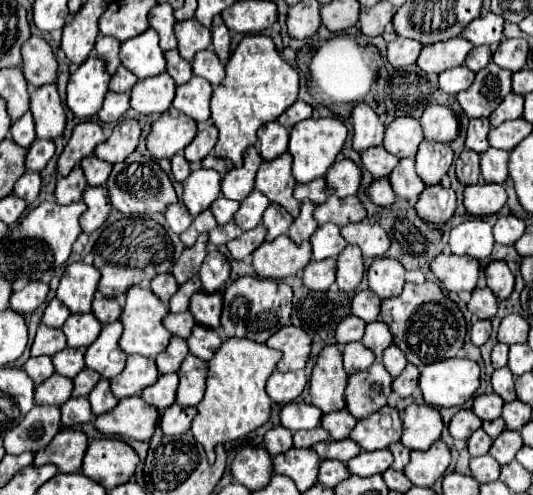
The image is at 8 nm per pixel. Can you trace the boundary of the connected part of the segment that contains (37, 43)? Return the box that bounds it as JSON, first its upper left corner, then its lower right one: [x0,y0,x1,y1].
[22,35,56,87]

